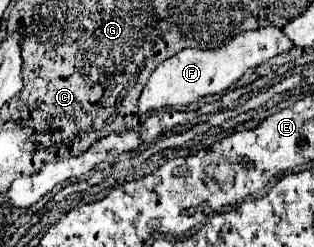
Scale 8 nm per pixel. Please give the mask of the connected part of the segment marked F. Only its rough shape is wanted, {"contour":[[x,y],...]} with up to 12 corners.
{"contour":[[280,28],[244,32],[218,50],[162,62],[138,114],[188,106],[288,52]]}

